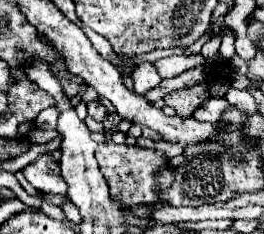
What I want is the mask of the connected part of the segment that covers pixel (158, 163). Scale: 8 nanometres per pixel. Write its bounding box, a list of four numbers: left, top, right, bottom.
[96,144,176,208]

